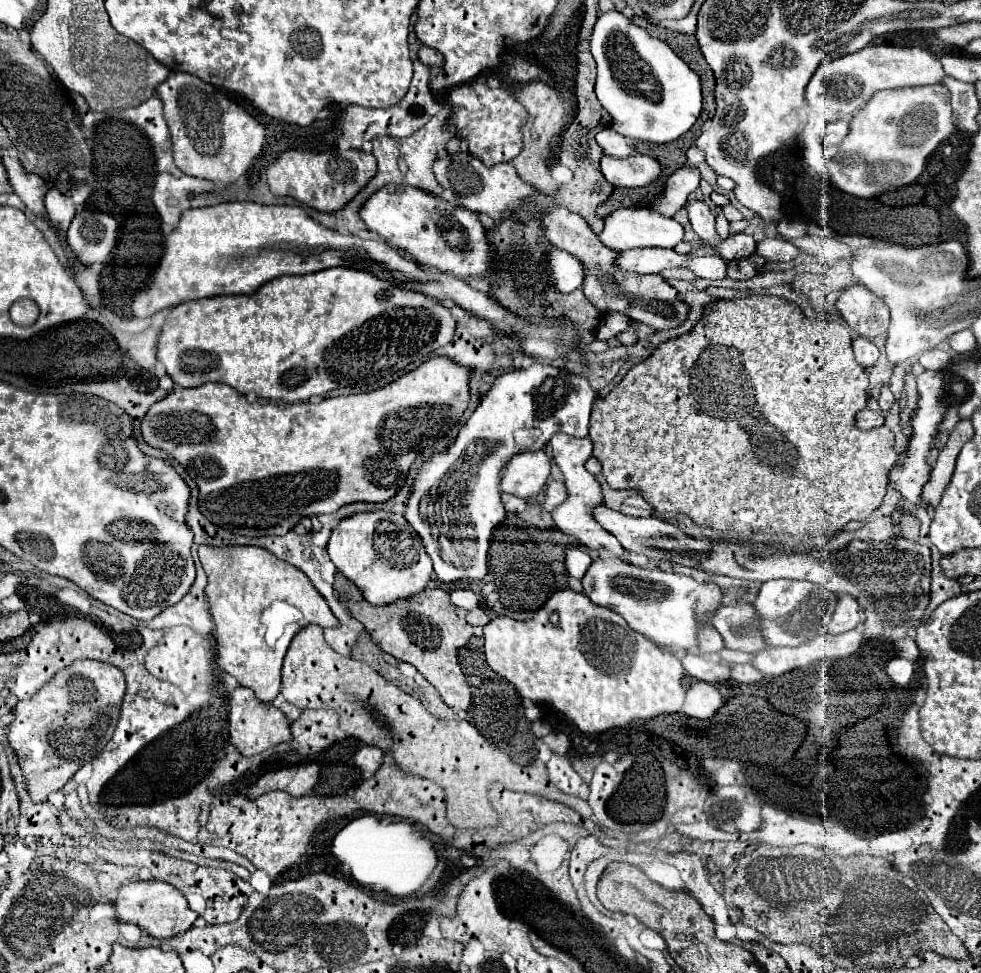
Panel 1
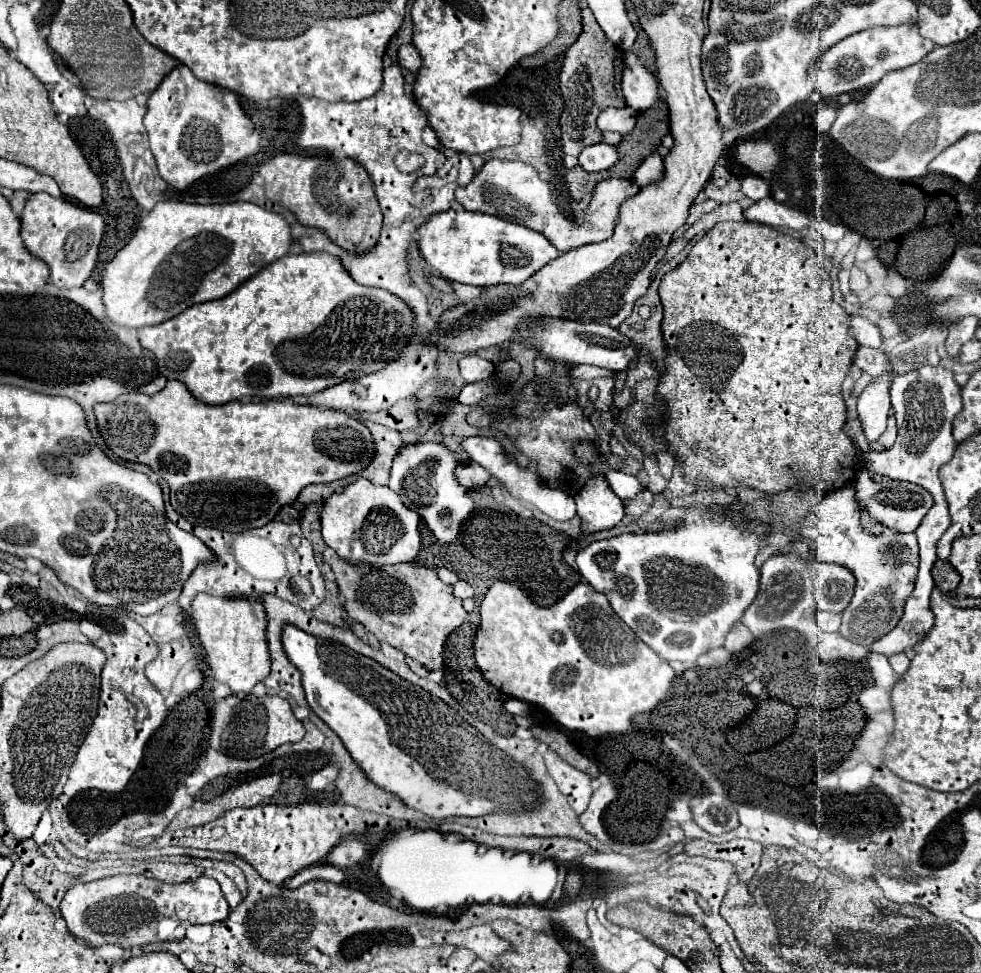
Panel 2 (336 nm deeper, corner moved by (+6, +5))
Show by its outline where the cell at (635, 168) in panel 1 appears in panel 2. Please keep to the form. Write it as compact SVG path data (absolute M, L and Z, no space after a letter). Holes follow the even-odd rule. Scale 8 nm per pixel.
M595 143L595 145L585 147L577 159L579 159L579 165L587 173L605 171L605 169L613 167L613 163L617 163L617 149L607 143Z

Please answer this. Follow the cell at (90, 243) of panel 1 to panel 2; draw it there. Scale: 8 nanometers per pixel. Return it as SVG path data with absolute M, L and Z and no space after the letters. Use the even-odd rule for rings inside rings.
M43 191L29 195L21 213L21 237L31 255L39 257L49 267L47 283L57 289L81 287L97 263L99 243L103 237L103 217L69 199L51 197Z

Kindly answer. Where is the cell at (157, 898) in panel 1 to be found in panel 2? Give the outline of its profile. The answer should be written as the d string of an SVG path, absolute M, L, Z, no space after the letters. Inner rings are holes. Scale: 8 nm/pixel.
M111 875L71 887L59 909L71 935L83 939L91 947L115 943L123 949L159 941L181 941L189 925L217 923L229 917L229 905L219 883L209 877L171 885L141 875Z

